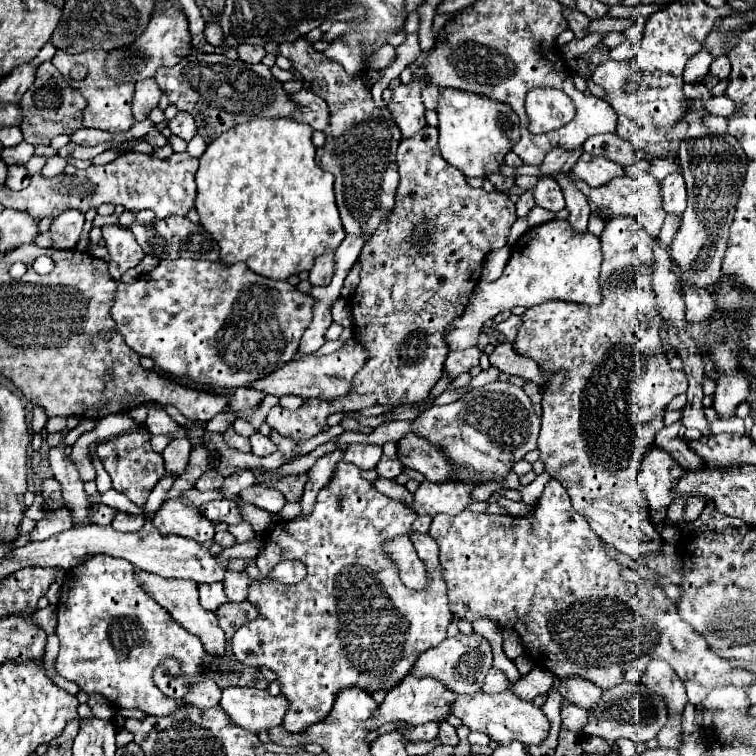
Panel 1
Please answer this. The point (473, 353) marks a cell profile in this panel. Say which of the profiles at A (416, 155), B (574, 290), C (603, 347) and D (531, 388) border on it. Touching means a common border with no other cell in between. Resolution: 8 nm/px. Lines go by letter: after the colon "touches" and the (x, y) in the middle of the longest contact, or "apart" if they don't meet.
A: touches (444, 362)
B: touches (463, 348)
C: apart
D: apart

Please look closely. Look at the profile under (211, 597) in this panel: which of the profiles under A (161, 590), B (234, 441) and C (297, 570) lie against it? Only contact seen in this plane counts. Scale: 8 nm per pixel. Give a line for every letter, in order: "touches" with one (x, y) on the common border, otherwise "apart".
A: touches (200, 603)
B: apart
C: apart

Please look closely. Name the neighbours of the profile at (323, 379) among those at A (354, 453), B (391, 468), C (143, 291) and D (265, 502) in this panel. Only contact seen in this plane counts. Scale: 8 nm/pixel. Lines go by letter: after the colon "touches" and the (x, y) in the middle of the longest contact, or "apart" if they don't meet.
A: apart
B: apart
C: touches (276, 369)
D: apart

